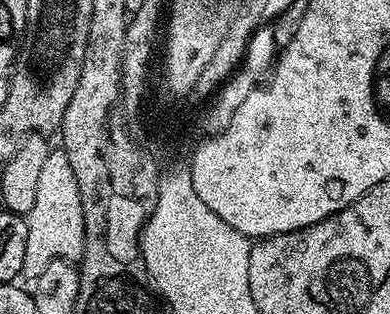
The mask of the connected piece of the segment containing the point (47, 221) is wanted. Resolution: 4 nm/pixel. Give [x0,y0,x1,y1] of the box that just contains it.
[22,148,85,280]

